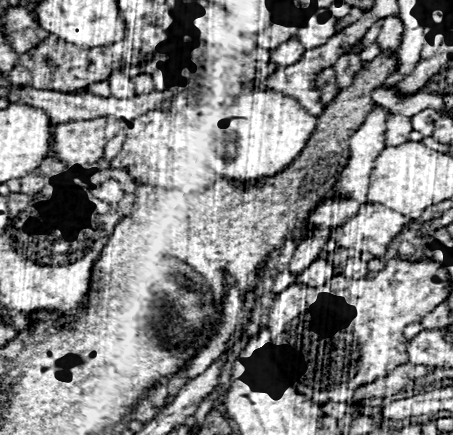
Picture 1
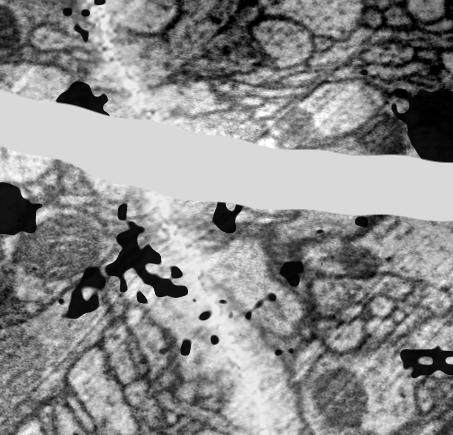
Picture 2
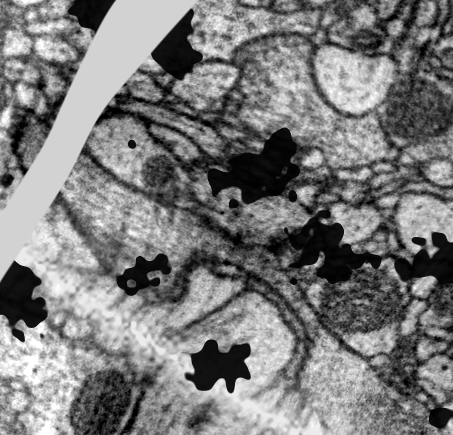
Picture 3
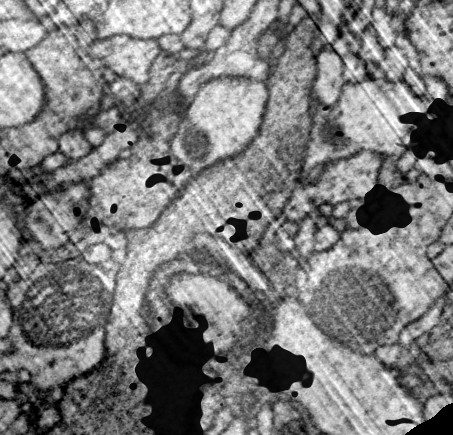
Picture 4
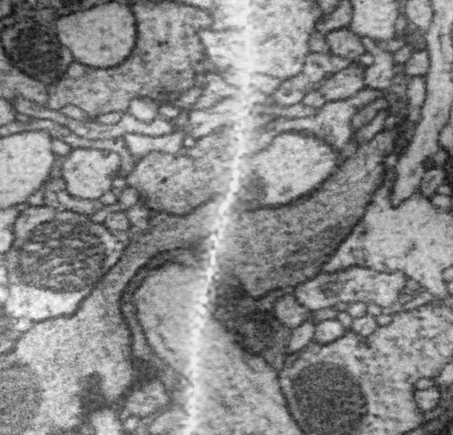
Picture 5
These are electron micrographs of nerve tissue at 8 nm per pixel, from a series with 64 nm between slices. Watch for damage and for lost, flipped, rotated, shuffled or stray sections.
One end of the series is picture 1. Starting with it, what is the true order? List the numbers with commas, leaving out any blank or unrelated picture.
1, 4, 5, 3, 2

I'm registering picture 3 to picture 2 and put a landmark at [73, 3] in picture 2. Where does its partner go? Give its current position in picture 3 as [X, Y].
[420, 130]

